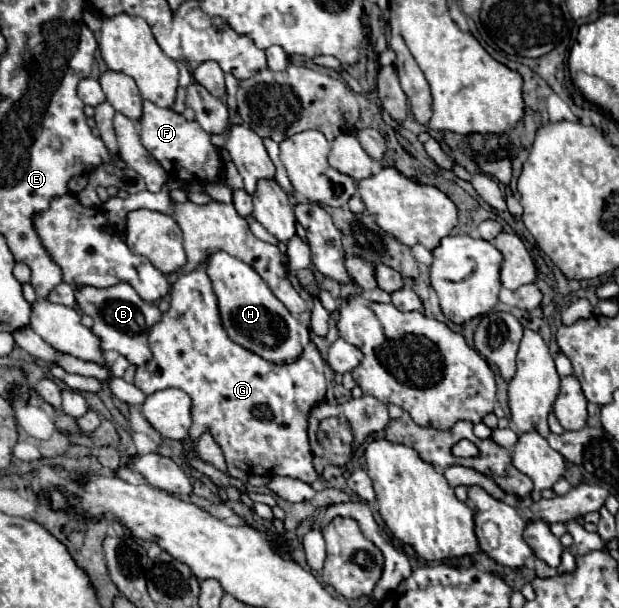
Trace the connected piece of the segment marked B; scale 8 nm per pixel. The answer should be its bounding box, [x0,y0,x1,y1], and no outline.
[75,283,161,365]

